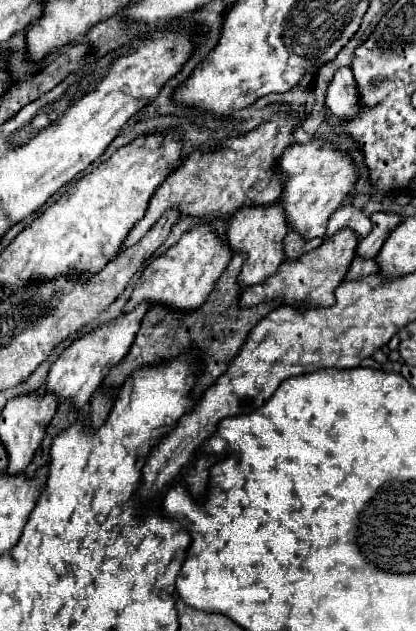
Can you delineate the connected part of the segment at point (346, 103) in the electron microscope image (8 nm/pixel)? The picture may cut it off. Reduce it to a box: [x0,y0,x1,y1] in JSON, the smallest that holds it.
[325,68,357,118]

